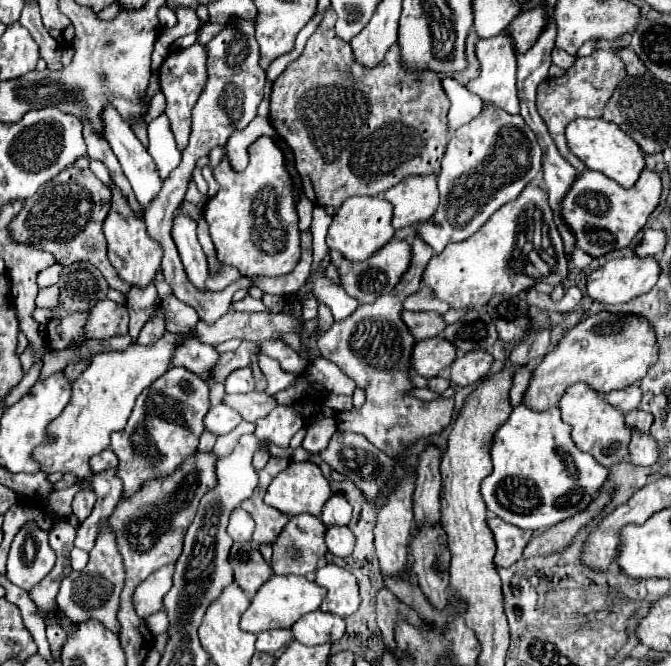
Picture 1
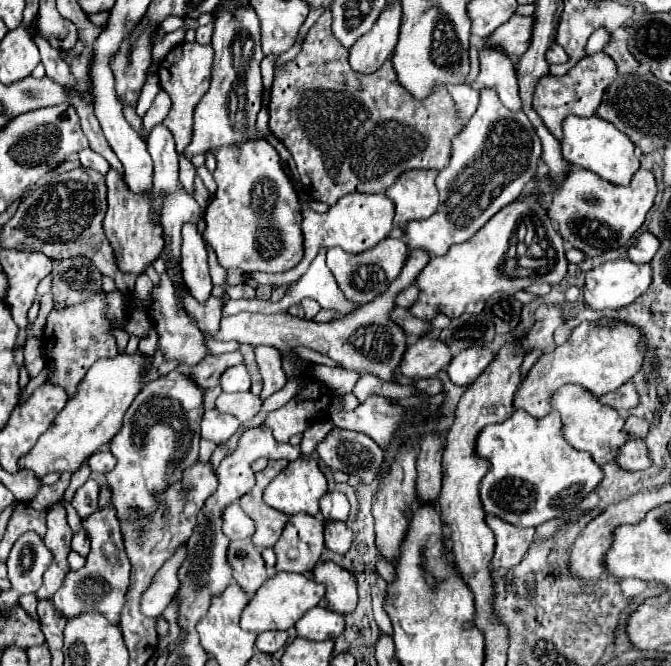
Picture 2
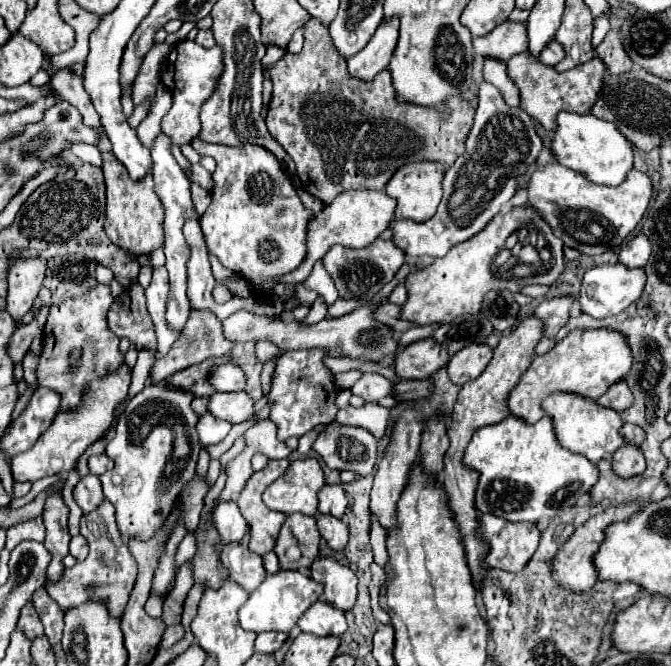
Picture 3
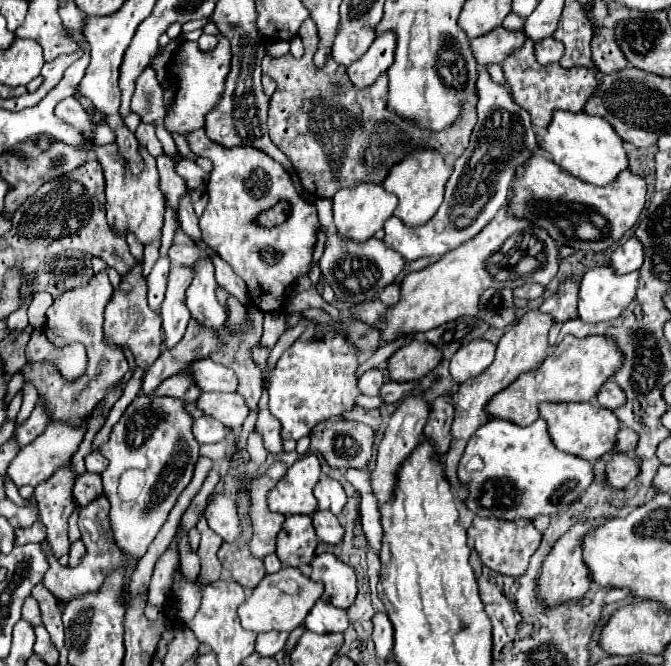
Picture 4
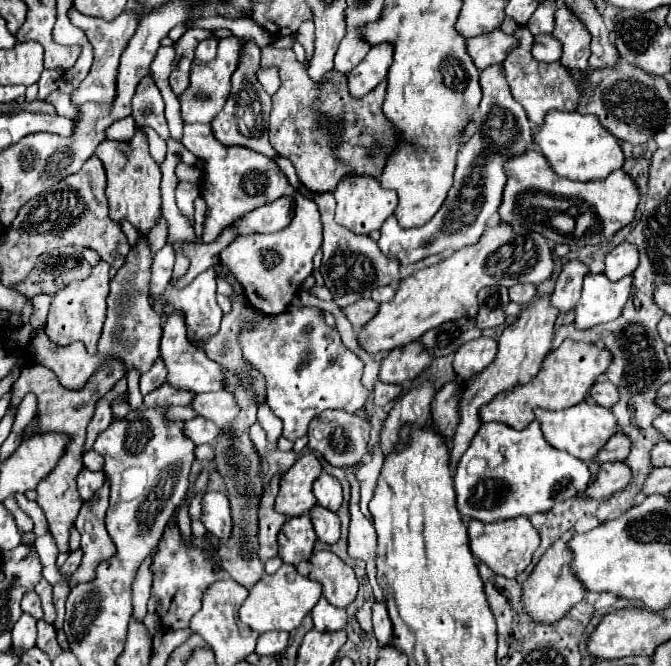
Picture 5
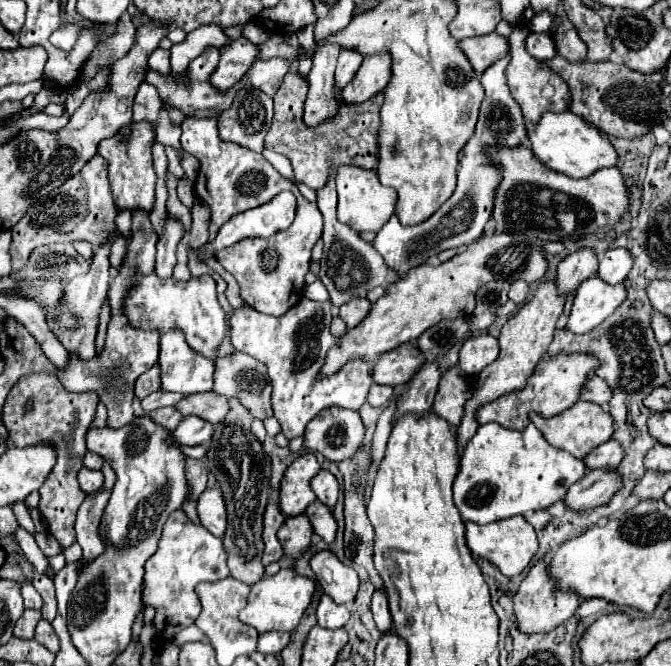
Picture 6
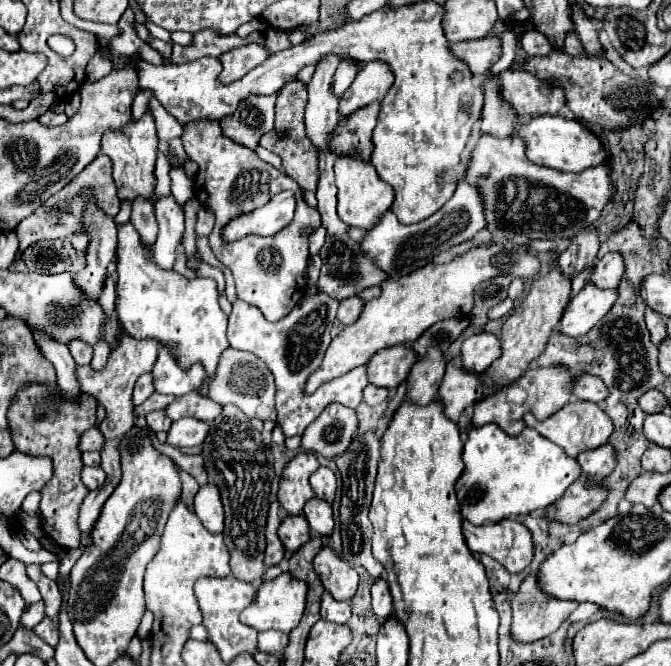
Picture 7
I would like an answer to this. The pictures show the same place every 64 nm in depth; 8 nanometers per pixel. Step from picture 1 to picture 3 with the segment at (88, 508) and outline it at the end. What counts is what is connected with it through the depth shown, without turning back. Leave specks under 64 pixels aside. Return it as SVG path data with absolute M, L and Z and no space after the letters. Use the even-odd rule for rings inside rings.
M94 474L84 476L76 488L74 488L74 500L80 504L80 508L84 510L84 514L88 510L94 510L94 506L98 506L98 502L104 500L102 496L102 486L100 486L100 478Z

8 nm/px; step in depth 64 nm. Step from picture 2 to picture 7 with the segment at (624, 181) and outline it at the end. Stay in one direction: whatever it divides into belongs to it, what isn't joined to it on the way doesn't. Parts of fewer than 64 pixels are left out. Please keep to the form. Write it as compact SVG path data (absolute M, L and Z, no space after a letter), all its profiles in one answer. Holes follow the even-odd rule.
M550 114L532 116L520 126L518 136L526 142L526 156L534 164L550 166L562 172L582 172L590 166L604 164L608 158L608 152L604 150L596 134L592 134L590 130L584 130L584 126L578 120L570 120L562 116L550 116Z

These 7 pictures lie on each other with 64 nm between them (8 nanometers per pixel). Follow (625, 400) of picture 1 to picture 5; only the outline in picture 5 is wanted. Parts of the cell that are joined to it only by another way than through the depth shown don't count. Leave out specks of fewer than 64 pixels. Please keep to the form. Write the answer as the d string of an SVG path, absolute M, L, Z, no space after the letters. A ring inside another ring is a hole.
M600 378L598 382L594 382L594 386L590 388L586 398L594 400L600 406L610 408L614 402L618 402L618 388L612 386L610 382L606 382L606 378Z

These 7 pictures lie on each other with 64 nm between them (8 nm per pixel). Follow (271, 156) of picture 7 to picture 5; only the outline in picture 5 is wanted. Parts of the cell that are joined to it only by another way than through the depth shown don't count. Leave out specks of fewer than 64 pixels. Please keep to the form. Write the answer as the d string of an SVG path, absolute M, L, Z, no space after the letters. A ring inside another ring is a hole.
M279 156L274 161L285 174L285 176L287 177L290 184L294 187L294 189L299 190L301 187L301 183L298 179L295 168L290 162L290 160L286 157Z

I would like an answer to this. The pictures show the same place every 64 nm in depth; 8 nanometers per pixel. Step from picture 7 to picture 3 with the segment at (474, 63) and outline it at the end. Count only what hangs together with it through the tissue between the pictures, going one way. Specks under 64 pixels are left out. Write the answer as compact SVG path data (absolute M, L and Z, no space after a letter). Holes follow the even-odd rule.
M504 22L498 30L482 38L474 38L474 52L482 58L496 58L496 60L510 60L514 54L520 54L528 48L526 26L518 22Z

